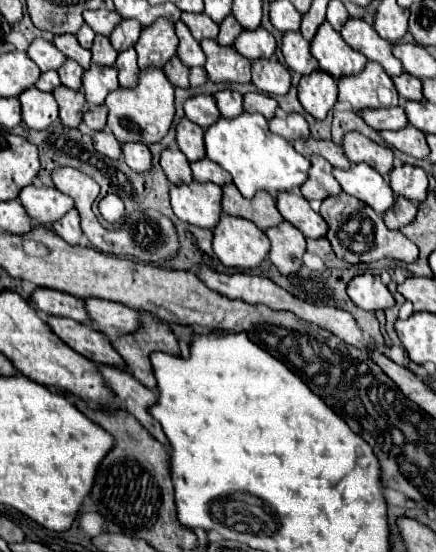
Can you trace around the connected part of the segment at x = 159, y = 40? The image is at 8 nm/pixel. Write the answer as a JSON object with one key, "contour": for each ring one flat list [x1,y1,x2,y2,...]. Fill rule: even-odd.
{"contour":[[157,18,151,26,143,26,141,36,133,48,139,56,139,68,161,68,169,58,175,56,177,50,175,24,169,18],[153,56,159,56,159,60,153,60]]}

